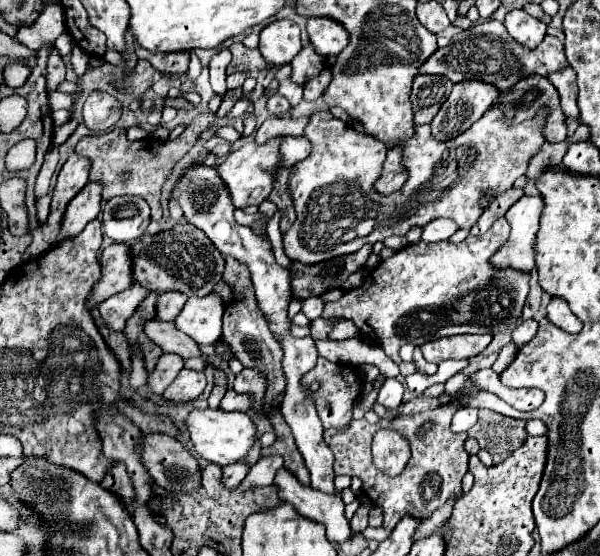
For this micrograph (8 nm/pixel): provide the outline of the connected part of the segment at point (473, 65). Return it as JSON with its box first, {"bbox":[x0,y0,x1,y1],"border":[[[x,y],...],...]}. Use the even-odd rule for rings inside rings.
{"bbox":[418,19,568,91],"border":[[[488,19],[484,23],[476,23],[470,29],[458,31],[448,47],[438,47],[418,69],[418,73],[430,73],[430,75],[444,75],[452,83],[460,81],[482,81],[494,85],[498,91],[506,91],[508,87],[516,85],[518,79],[526,75],[550,75],[556,71],[562,71],[568,67],[562,41],[558,37],[546,35],[544,41],[536,49],[528,49],[526,45],[520,45],[516,39],[508,35],[508,29],[496,21]]]}

